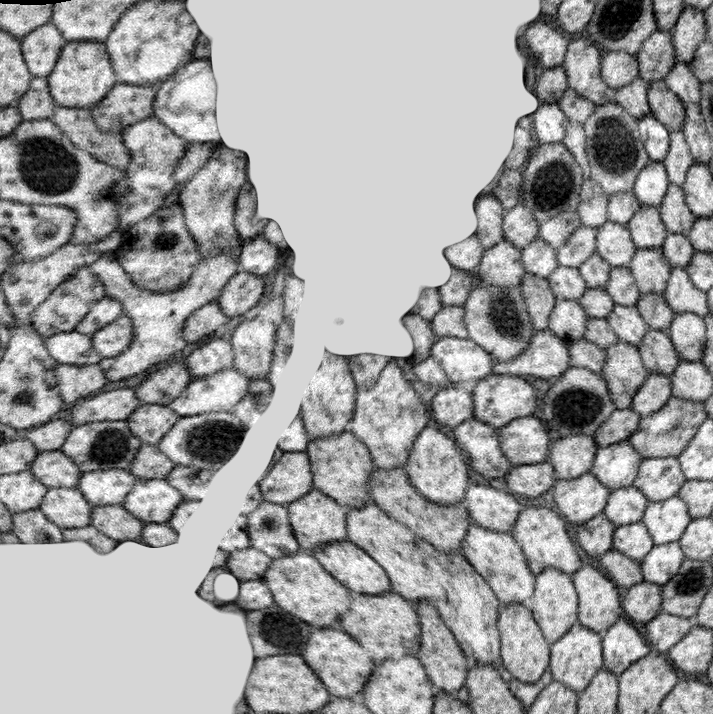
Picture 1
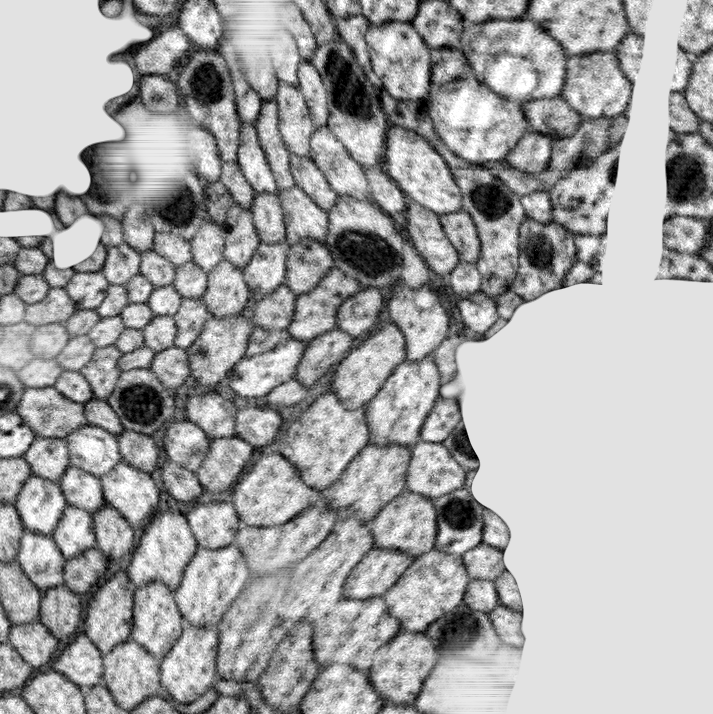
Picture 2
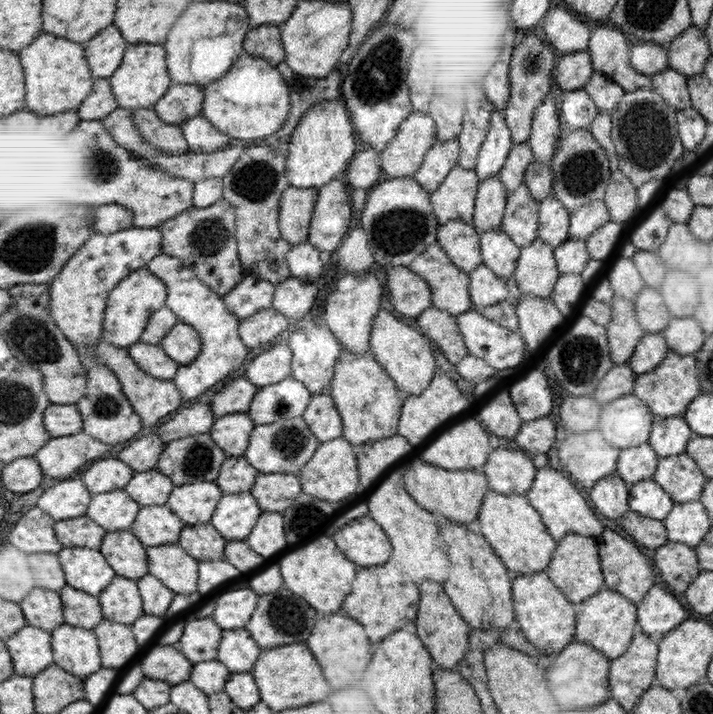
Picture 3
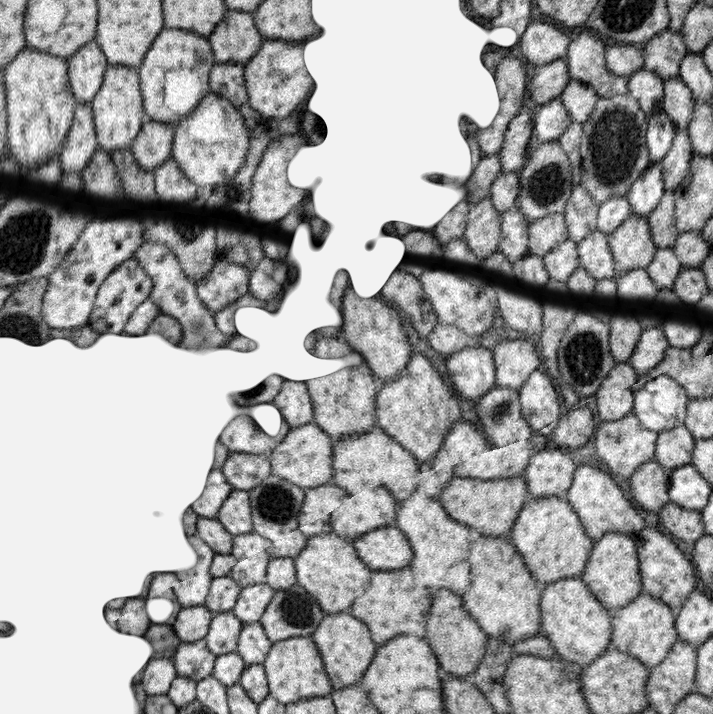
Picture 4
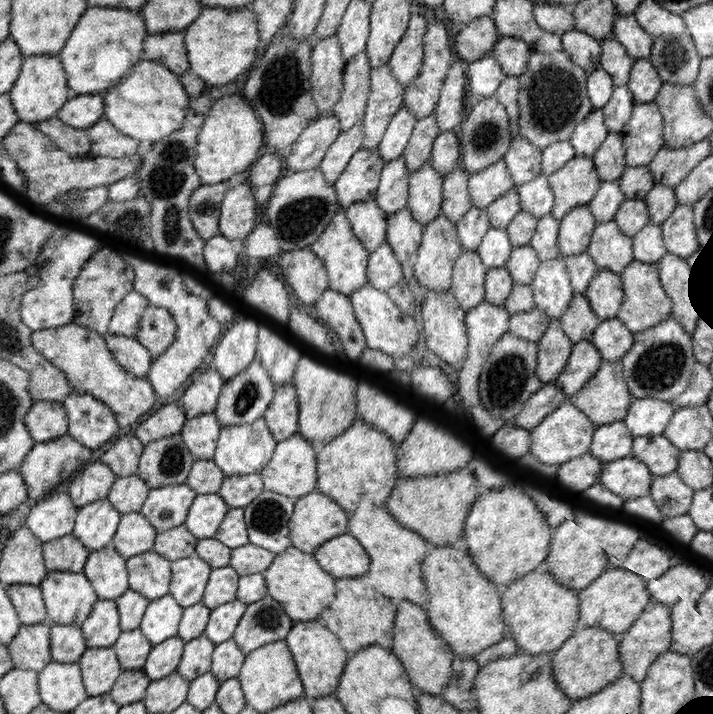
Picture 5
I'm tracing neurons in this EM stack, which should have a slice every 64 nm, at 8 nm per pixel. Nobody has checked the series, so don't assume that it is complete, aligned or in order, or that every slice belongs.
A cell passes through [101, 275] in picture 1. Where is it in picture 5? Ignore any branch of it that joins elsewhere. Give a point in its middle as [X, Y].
[160, 279]

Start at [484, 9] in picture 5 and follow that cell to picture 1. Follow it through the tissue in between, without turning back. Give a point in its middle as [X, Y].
[541, 39]

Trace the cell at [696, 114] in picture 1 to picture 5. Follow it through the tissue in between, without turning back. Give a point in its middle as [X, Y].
[642, 82]

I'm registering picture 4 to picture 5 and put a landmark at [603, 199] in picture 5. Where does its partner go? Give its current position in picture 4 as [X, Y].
[658, 268]

